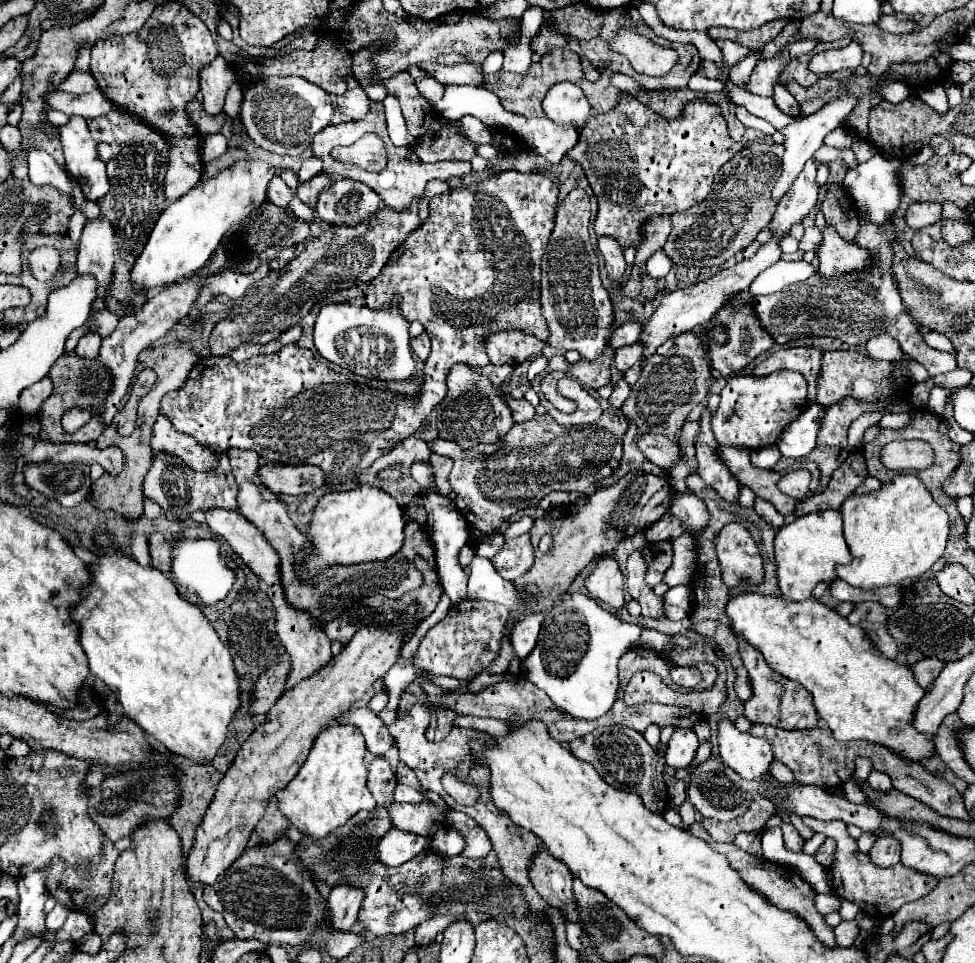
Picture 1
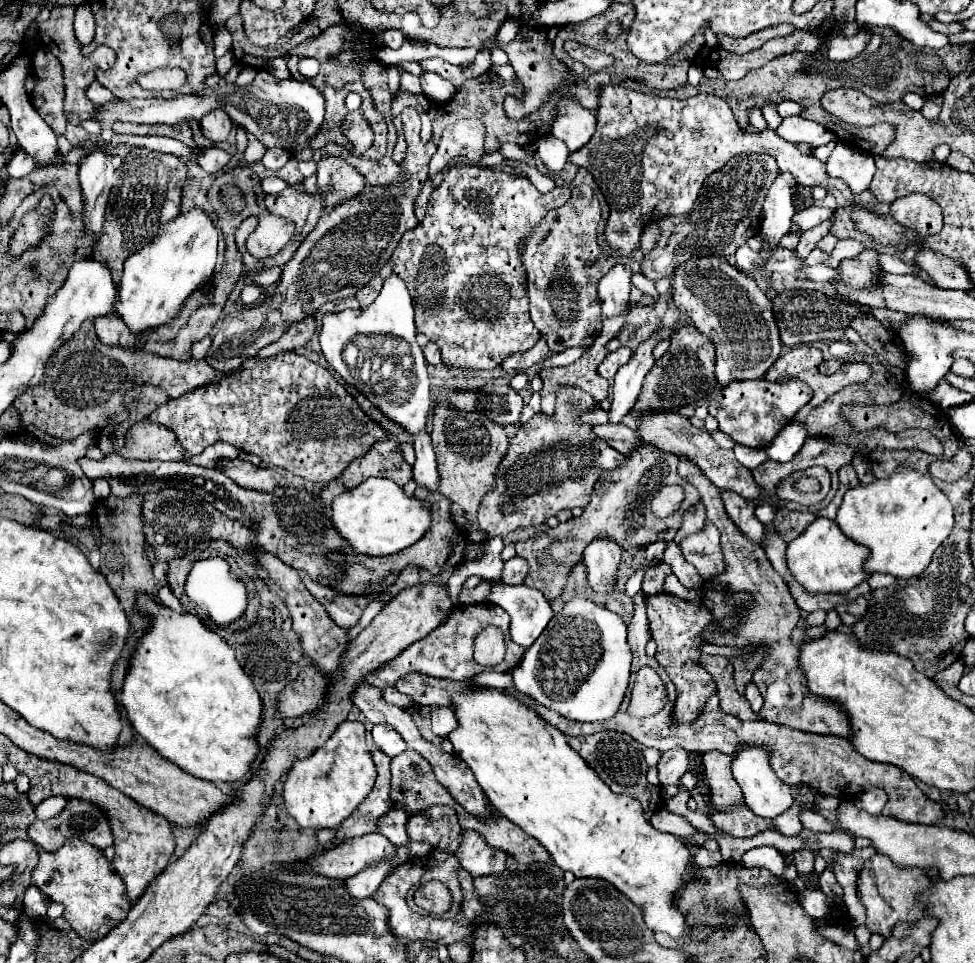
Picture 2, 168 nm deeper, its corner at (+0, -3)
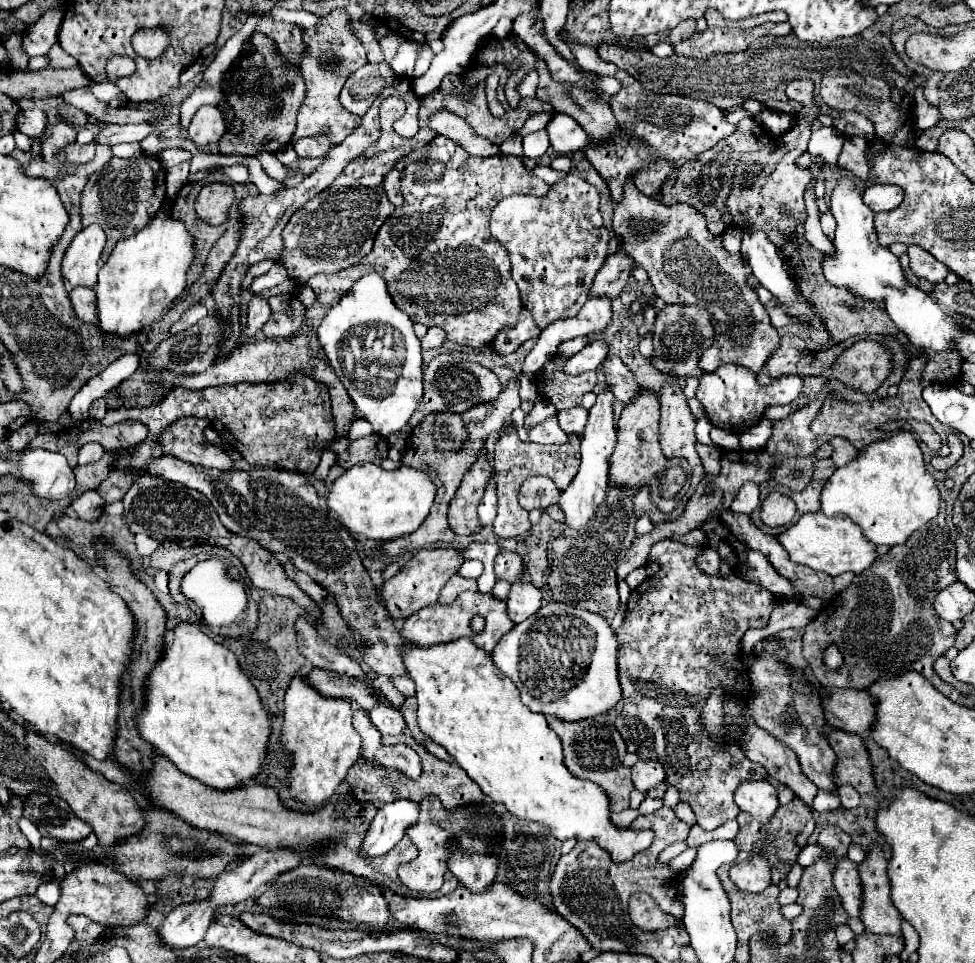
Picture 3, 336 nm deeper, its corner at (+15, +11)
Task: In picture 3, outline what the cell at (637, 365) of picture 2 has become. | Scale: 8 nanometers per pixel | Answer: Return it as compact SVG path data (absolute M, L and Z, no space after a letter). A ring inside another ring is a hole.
M606 386L598 398L596 404L590 408L590 416L588 416L588 424L584 428L584 434L580 434L582 438L582 464L580 464L580 472L576 474L576 478L572 480L572 484L560 494L560 508L566 514L566 524L574 530L586 526L594 516L596 510L600 508L600 504L606 498L606 488L608 488L608 458L614 450L616 444L616 430L614 430L614 422L612 422L612 390L610 386Z

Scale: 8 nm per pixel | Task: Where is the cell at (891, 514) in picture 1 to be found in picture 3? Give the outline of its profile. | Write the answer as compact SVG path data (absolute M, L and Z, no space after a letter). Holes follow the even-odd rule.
M900 430L896 436L858 452L852 462L838 468L824 484L820 502L826 516L844 514L862 528L872 544L892 548L904 544L912 532L938 516L940 494L932 474L924 468L922 450L914 434Z

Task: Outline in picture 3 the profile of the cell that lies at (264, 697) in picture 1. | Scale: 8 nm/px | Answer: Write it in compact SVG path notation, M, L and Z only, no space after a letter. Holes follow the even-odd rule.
M314 666L304 676L304 680L324 698L346 698L350 702L354 700L364 710L378 704L376 698L372 698L372 690L368 690L368 686L360 686L360 682L352 682L352 678L344 678L342 674L336 674L332 670Z

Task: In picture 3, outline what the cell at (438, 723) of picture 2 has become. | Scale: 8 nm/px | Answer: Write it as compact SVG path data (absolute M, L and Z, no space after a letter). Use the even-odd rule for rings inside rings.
M400 676L400 678L392 678L392 684L406 696L406 698L410 698L410 696L416 696L416 686L414 686L414 682L412 682L412 678L408 678L408 676Z

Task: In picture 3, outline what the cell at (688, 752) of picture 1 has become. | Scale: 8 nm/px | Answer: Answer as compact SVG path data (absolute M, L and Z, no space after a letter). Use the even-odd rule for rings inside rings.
M638 760L632 766L632 782L634 788L648 792L656 784L660 784L666 778L666 770L658 760Z

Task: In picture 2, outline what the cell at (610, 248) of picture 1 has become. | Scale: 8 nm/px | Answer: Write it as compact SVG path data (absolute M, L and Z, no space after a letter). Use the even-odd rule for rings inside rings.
M615 266L599 282L599 300L601 300L601 322L611 316L621 316L629 308L631 292L631 268Z

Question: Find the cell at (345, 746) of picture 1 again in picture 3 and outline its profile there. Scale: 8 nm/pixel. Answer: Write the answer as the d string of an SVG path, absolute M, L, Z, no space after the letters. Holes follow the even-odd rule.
M296 676L290 682L284 698L280 748L286 760L290 760L286 784L292 798L300 800L310 808L328 802L346 778L348 770L360 758L360 736L352 728L350 702L338 698L324 698L316 690L312 690L302 680L302 676Z

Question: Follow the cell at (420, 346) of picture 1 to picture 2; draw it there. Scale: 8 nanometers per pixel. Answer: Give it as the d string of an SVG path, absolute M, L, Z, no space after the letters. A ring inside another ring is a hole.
M429 342L423 348L423 352L425 352L425 358L429 364L441 364L441 352L439 352L439 346L435 342Z

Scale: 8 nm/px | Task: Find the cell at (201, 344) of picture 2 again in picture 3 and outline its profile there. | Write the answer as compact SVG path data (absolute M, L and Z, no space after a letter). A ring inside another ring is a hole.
M196 302L196 304L192 304L192 306L182 314L182 318L180 318L178 322L172 324L170 332L172 332L172 334L178 334L178 332L182 332L182 330L194 326L196 322L200 322L204 316L206 316L206 308L204 308L204 304Z

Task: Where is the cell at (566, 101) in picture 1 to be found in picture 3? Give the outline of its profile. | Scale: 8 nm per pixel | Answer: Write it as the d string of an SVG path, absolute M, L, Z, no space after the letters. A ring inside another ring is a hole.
M554 112L544 130L550 138L550 146L562 154L578 152L588 144L588 134L584 134L584 128L572 116L562 112Z

